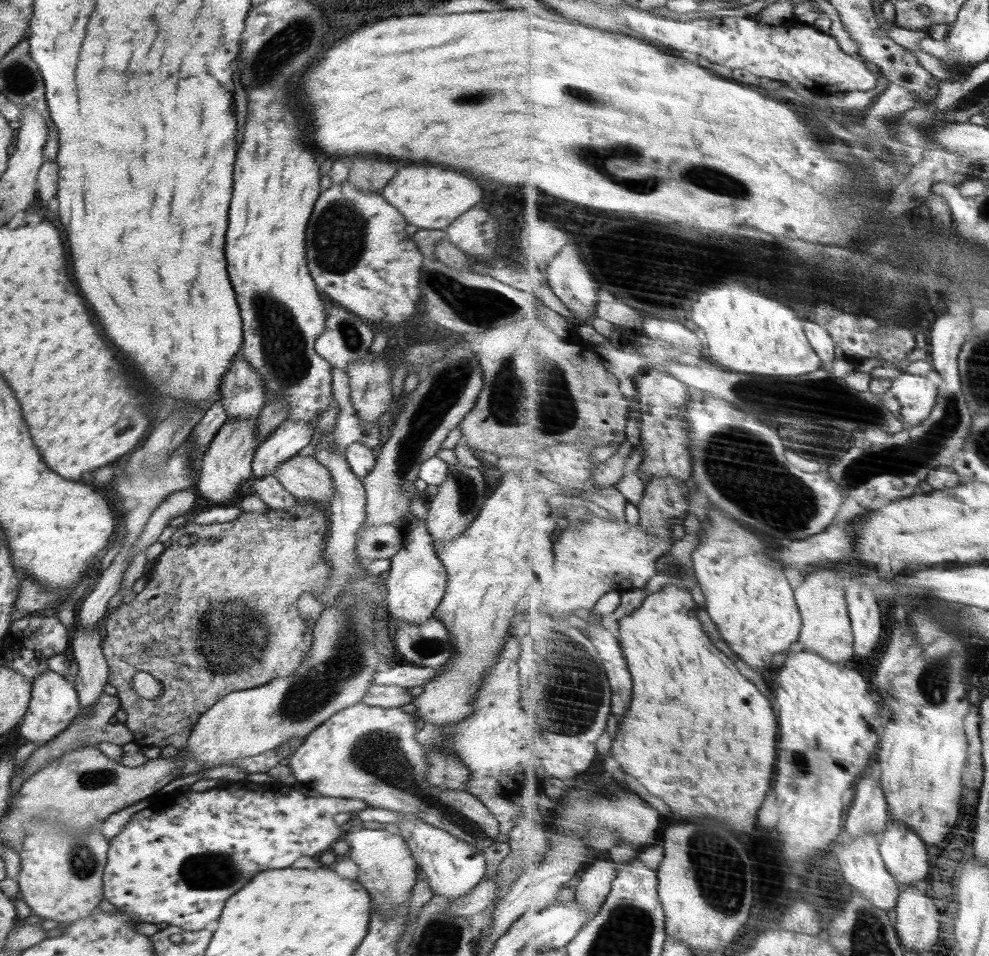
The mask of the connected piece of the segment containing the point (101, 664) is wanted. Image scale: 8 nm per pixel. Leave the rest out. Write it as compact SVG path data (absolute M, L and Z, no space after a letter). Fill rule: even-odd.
M102 624L95 628L78 627L75 637L70 642L70 657L78 666L78 674L72 677L72 684L77 692L81 708L92 706L104 692L109 683L109 667L102 650L104 630Z

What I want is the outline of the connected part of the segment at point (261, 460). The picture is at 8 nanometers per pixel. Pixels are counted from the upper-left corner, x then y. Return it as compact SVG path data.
M284 421L257 446L252 464L253 476L273 476L280 464L292 459L292 456L310 444L315 432L317 431L310 423Z

